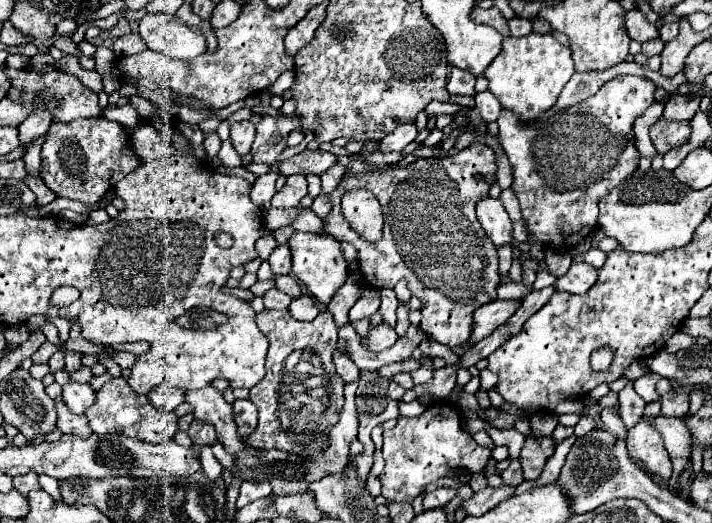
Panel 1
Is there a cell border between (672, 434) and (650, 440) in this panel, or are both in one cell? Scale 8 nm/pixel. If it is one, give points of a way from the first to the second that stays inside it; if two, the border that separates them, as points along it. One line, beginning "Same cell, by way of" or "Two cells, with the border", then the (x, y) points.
Two cells, with the border (648, 418), (651, 426), (660, 433), (665, 441), (665, 448), (668, 450), (669, 458), (672, 460), (673, 475), (672, 478), (669, 478), (667, 488)

